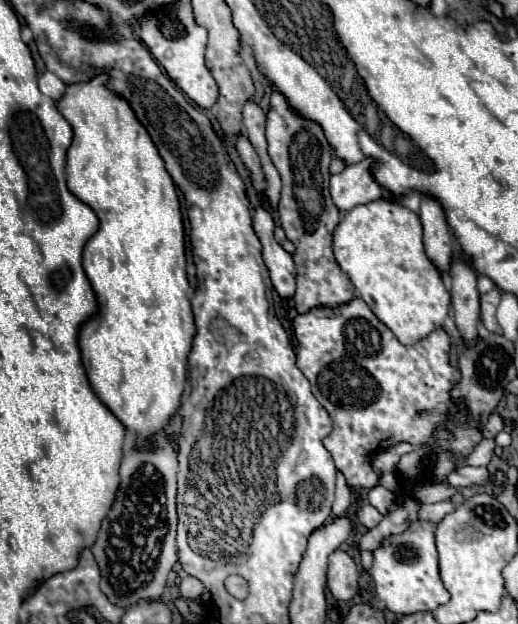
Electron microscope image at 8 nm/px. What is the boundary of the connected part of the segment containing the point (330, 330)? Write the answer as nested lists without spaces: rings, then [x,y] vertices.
[[[354,298],[342,308],[314,308],[294,320],[294,336],[298,340],[298,368],[312,384],[312,394],[322,404],[332,420],[332,432],[322,440],[324,448],[332,454],[336,468],[344,474],[346,484],[352,490],[378,486],[380,478],[370,466],[370,456],[380,450],[386,450],[394,444],[408,442],[420,446],[428,440],[434,426],[442,416],[446,416],[446,400],[450,390],[460,382],[458,368],[450,366],[450,338],[438,328],[424,340],[404,346],[396,336],[362,304],[360,298]]]

